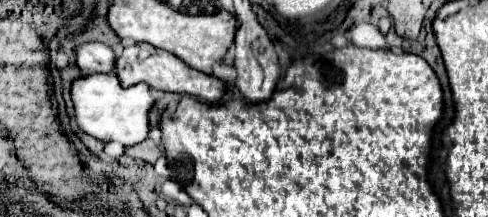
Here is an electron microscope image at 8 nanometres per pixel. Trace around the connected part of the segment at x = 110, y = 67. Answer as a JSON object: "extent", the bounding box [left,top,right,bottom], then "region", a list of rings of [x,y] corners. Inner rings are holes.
{"extent":[76,42,114,74],"region":[[[86,42],[76,46],[76,66],[82,74],[114,72],[114,50],[100,42]]]}

